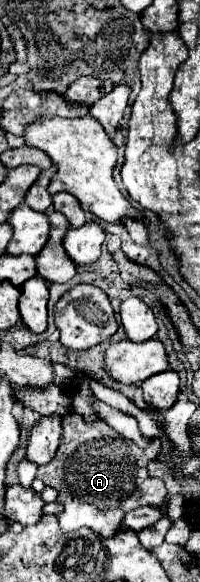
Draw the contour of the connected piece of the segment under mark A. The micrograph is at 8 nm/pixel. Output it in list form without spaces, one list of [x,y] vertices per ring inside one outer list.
[[[65,415],[63,417],[63,437],[61,437],[61,447],[57,449],[57,455],[53,457],[51,463],[39,467],[37,471],[37,479],[41,479],[47,487],[55,487],[59,491],[59,501],[65,505],[63,513],[59,515],[59,525],[61,525],[61,531],[63,533],[71,533],[71,531],[77,531],[81,527],[87,527],[91,531],[95,531],[97,535],[101,537],[111,537],[119,531],[121,527],[121,521],[125,517],[125,513],[129,509],[133,509],[135,505],[139,505],[139,499],[145,495],[147,497],[147,491],[141,489],[141,487],[163,487],[163,485],[157,485],[157,481],[161,479],[155,479],[151,475],[147,475],[147,463],[157,457],[159,453],[159,447],[161,447],[161,439],[155,437],[147,449],[141,449],[137,447],[133,441],[127,441],[123,439],[121,435],[117,435],[117,431],[113,431],[107,423],[99,421],[99,423],[85,423],[79,415]]]

